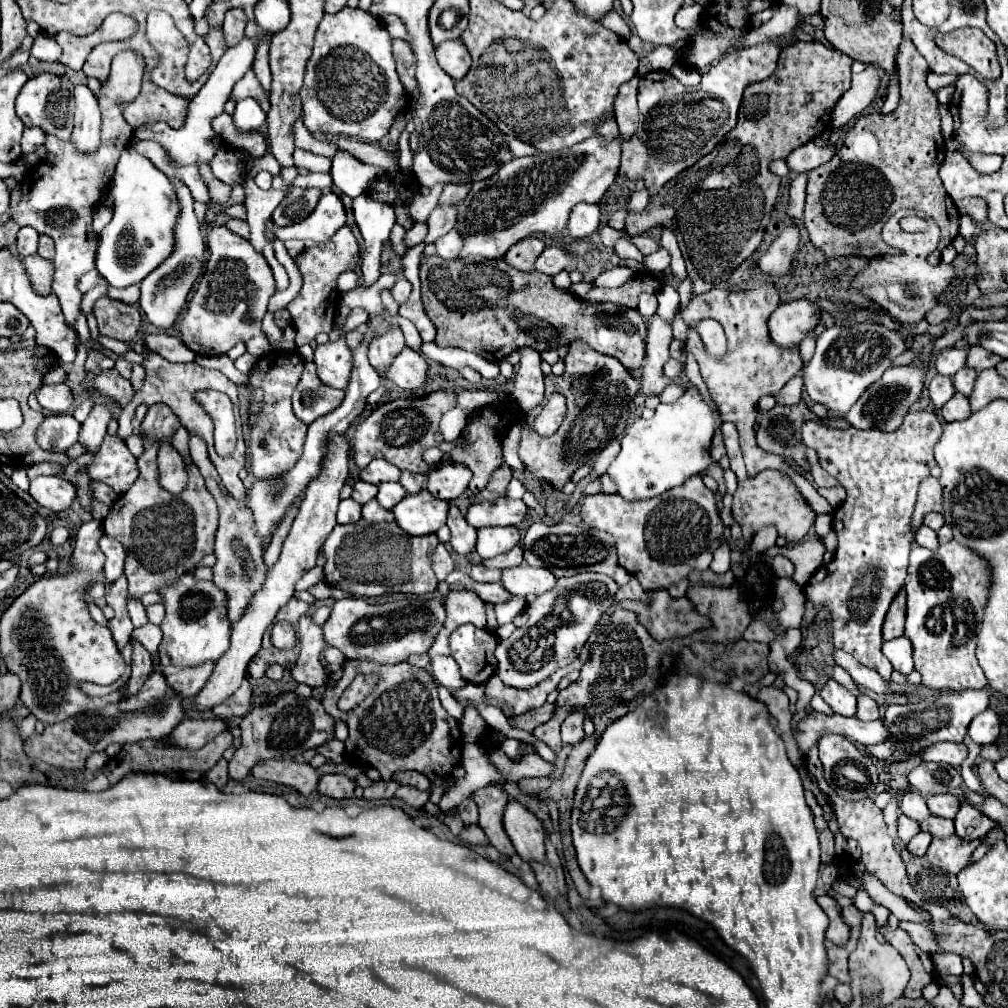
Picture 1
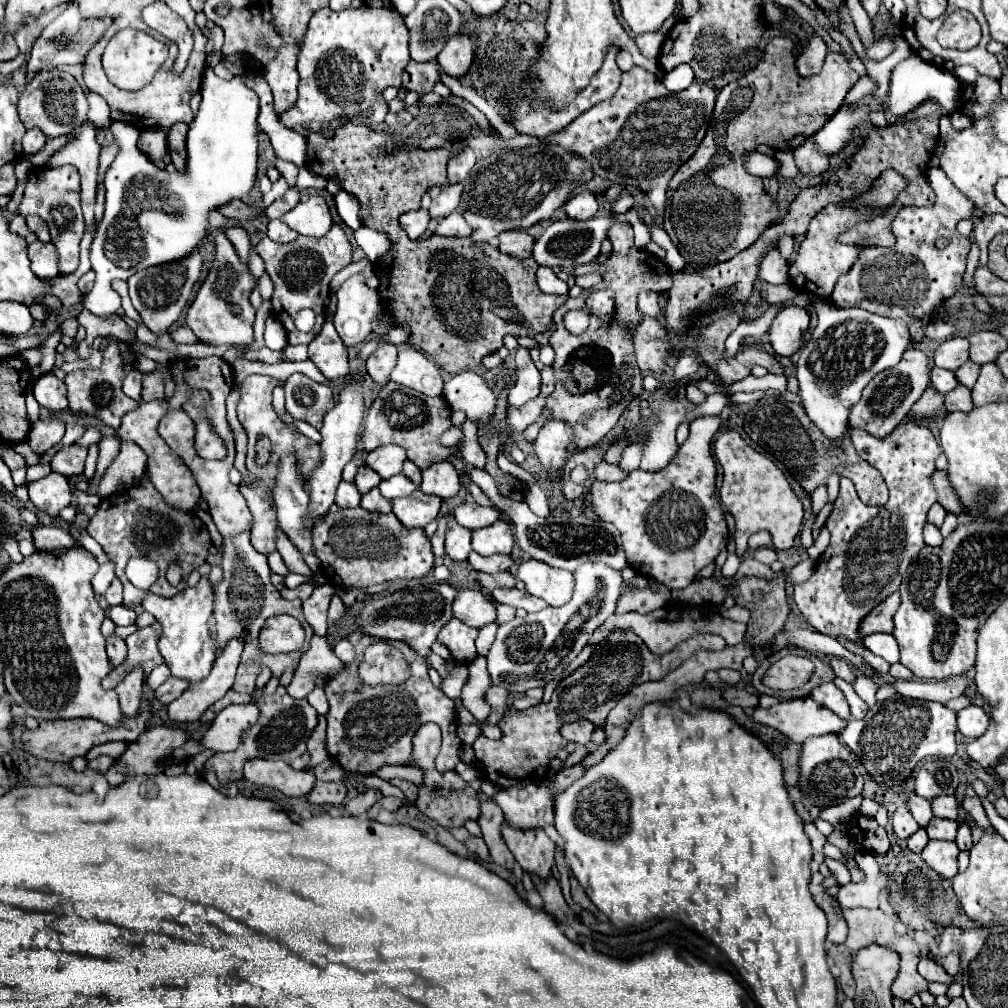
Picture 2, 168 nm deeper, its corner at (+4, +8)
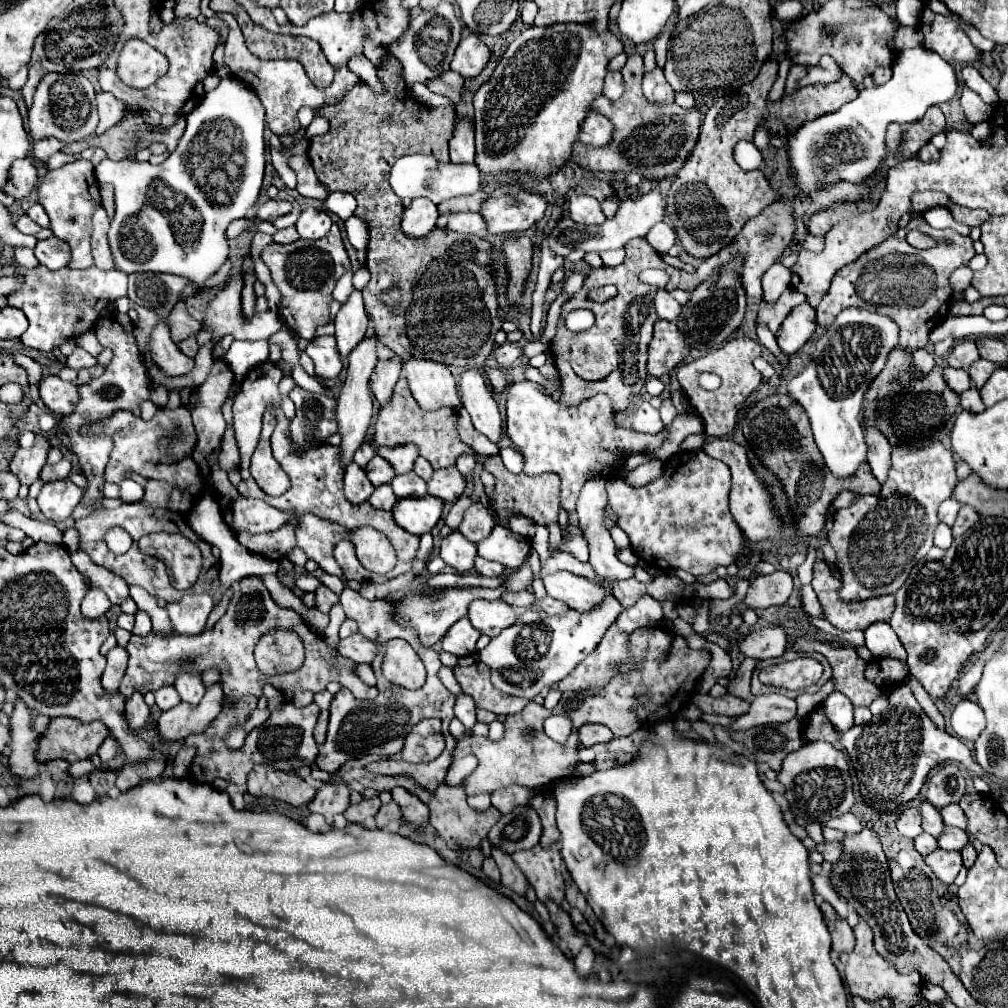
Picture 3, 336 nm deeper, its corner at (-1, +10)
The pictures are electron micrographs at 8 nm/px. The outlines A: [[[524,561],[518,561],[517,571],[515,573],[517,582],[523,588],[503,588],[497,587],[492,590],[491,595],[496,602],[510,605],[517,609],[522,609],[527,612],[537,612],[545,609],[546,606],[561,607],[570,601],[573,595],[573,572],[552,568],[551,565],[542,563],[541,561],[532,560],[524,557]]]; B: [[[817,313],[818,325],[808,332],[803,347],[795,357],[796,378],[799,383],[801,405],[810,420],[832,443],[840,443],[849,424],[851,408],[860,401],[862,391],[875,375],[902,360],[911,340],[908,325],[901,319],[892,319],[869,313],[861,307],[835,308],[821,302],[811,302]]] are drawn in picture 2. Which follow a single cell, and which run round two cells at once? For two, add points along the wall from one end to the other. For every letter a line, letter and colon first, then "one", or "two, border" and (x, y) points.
A: two, border (523, 587), (532, 595), (538, 596), (547, 605)
B: one

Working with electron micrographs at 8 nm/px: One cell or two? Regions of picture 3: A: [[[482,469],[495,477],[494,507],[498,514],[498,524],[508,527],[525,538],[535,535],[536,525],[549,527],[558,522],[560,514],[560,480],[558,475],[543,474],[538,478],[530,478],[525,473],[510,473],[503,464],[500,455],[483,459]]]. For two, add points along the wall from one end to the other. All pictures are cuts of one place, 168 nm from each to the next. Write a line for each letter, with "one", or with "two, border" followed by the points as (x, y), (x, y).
A: two, border (536, 524), (521, 515), (516, 515), (509, 520), (510, 527)

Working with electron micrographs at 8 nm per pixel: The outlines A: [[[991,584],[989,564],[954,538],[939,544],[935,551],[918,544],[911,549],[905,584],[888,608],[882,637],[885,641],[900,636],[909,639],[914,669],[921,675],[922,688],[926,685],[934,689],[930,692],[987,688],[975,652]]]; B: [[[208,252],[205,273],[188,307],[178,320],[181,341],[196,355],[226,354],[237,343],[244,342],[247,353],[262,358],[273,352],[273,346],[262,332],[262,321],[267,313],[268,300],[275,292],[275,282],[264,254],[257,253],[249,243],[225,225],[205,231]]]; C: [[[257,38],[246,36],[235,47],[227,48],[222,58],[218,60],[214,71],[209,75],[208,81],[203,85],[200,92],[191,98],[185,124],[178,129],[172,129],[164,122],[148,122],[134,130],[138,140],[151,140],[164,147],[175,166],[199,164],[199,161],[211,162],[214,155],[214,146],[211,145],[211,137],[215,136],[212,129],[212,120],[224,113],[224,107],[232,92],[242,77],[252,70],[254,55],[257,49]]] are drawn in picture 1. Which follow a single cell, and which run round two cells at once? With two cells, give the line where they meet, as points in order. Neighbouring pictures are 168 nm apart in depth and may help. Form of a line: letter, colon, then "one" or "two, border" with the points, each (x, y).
A: two, border (904, 589), (906, 608), (903, 635)
B: one
C: one

